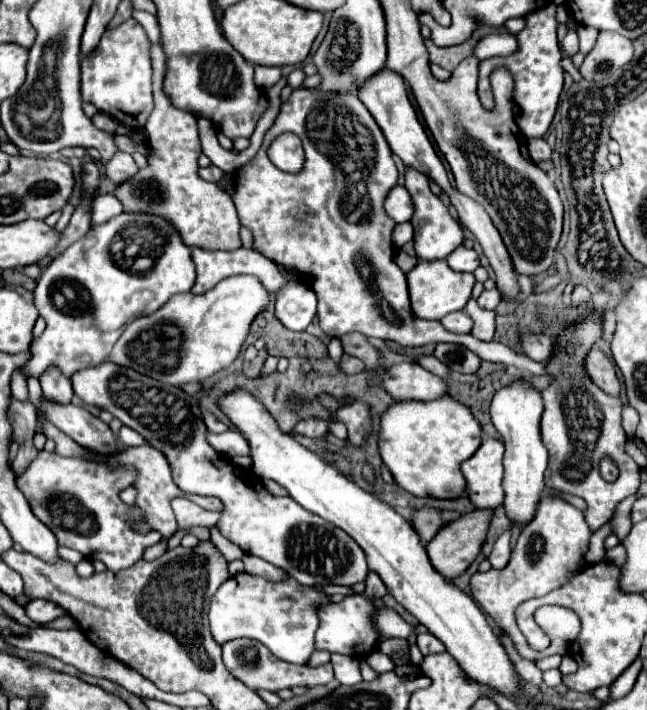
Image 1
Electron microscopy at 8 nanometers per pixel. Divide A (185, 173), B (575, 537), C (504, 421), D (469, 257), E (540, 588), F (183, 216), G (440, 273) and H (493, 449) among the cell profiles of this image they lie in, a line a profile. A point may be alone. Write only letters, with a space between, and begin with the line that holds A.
A F
B E
C
D
G
H

